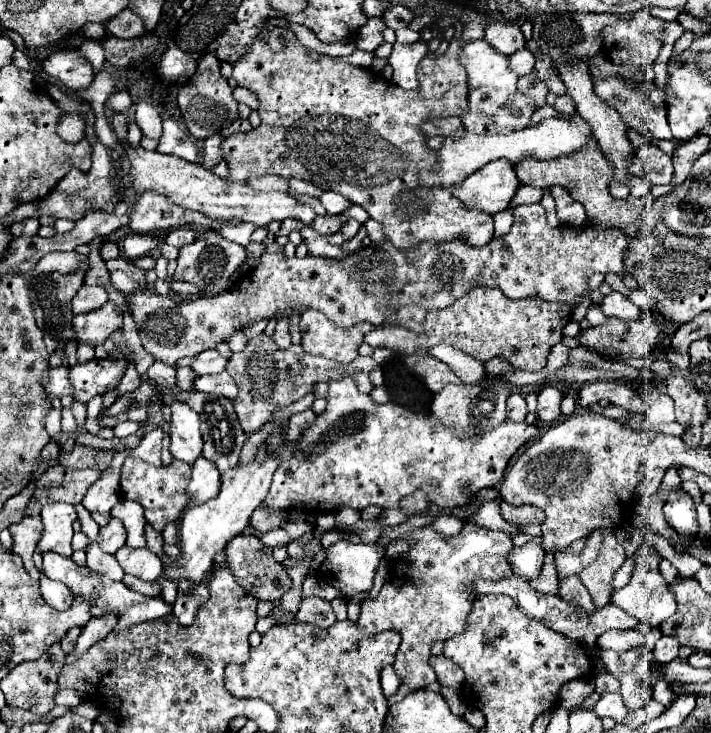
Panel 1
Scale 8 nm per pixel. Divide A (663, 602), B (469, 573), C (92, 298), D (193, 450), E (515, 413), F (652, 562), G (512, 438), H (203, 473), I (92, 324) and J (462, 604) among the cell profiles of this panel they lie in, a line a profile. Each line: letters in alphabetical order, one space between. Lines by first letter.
A F
B J
C
D
E
G
H
I

